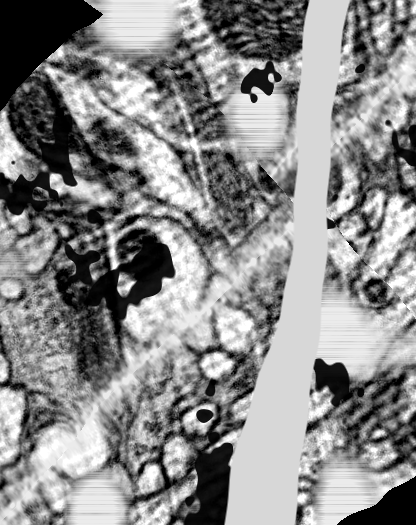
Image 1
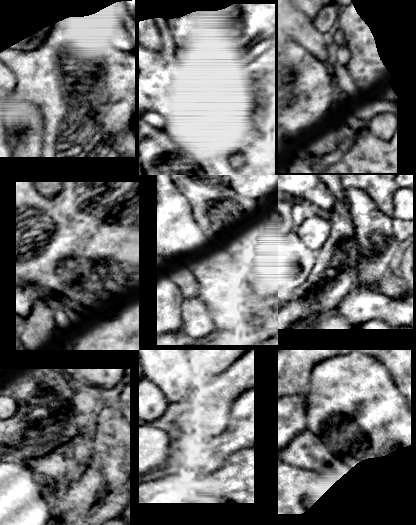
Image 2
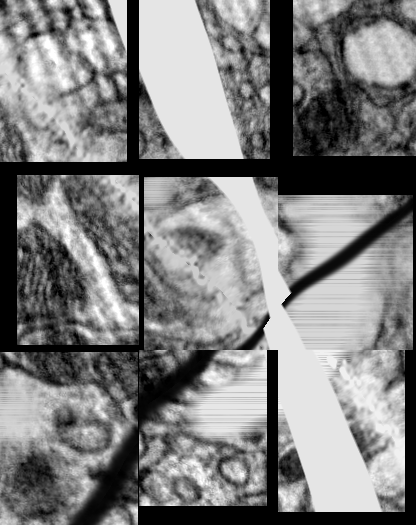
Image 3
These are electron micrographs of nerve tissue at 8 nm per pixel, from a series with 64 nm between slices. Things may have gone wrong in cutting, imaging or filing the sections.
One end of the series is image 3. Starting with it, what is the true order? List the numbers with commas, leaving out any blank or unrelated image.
3, 2, 1

